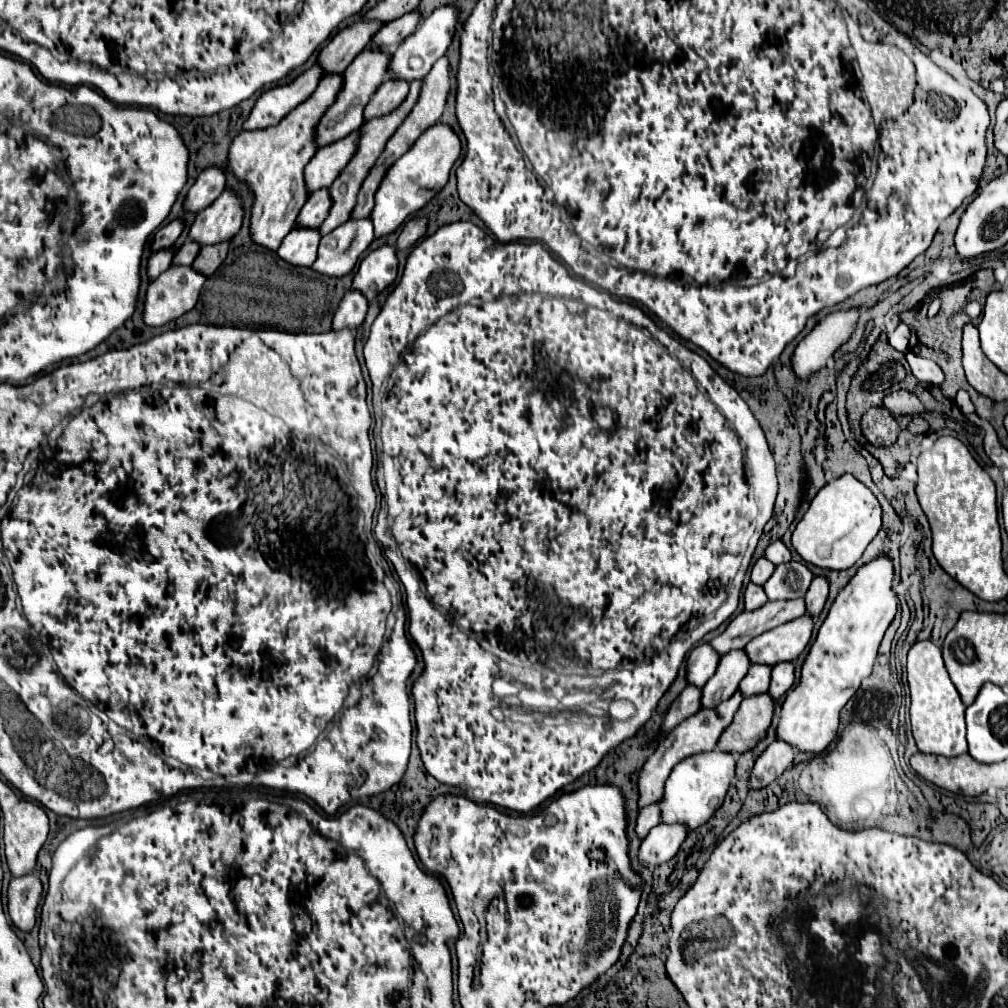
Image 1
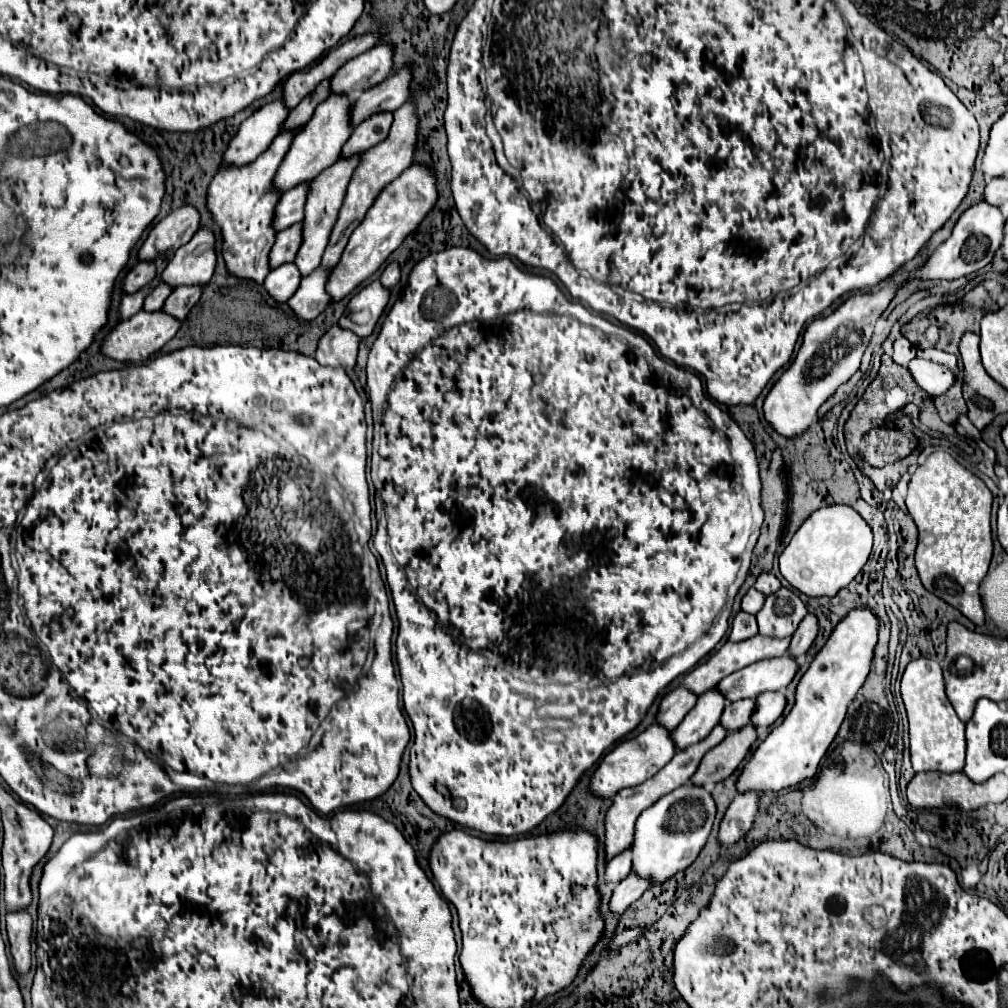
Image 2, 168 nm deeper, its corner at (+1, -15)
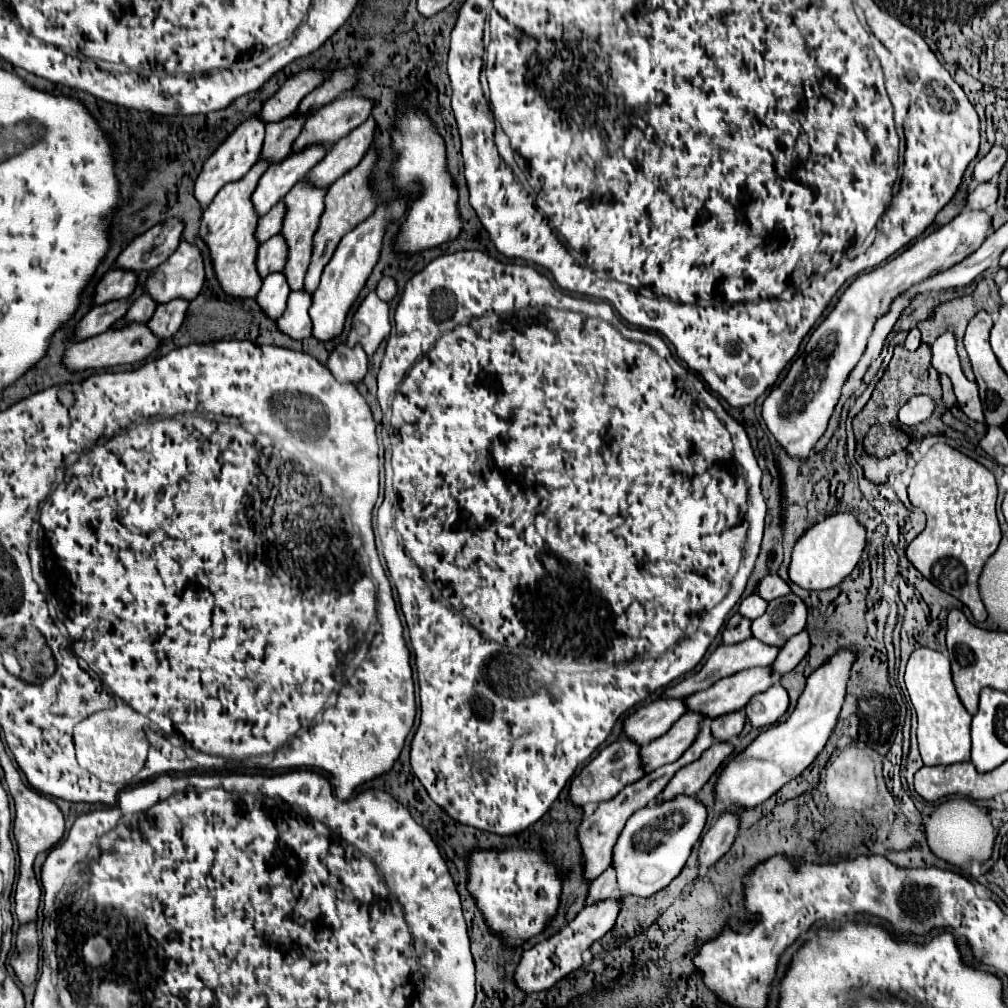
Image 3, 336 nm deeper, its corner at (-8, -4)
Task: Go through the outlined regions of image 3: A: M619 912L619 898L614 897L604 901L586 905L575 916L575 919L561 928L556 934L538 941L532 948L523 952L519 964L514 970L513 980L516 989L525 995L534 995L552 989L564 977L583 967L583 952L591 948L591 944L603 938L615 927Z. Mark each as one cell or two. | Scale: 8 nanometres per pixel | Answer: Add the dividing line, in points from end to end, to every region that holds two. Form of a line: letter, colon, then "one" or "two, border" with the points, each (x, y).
A: one

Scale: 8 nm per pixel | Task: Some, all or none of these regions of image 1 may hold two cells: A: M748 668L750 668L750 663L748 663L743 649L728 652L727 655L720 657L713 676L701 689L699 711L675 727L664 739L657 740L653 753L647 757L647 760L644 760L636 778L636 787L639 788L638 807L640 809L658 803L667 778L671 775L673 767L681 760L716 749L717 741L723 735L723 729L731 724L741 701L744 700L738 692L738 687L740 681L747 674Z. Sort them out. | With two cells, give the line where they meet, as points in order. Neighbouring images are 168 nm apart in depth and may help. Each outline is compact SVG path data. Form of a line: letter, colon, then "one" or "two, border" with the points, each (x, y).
A: two, border (737, 691), (714, 707), (700, 709)

